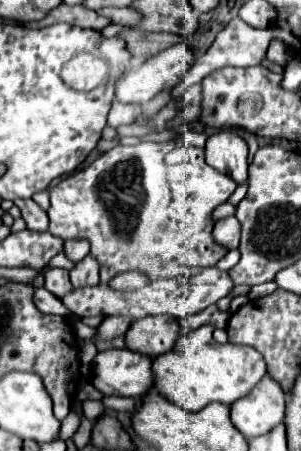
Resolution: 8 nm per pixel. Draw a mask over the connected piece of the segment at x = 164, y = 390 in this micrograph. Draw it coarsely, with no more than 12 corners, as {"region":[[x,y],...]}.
{"region":[[205,324],[155,358],[155,388],[199,412],[265,376],[255,348]]}

